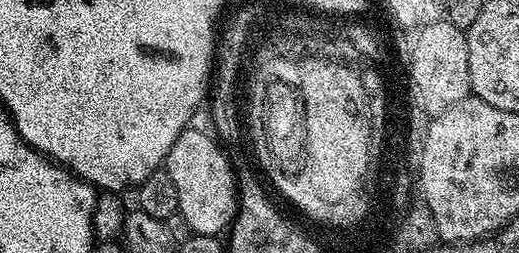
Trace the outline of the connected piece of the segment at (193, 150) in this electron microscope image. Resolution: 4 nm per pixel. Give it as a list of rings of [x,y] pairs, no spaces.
[[[189,126],[182,134],[178,134],[174,146],[170,146],[166,171],[174,181],[174,187],[178,189],[179,213],[186,220],[190,232],[198,236],[219,237],[236,218],[238,176],[235,171],[232,173],[232,164],[228,161],[227,154],[216,145],[217,137],[212,134],[207,136],[202,129],[196,127]]]

